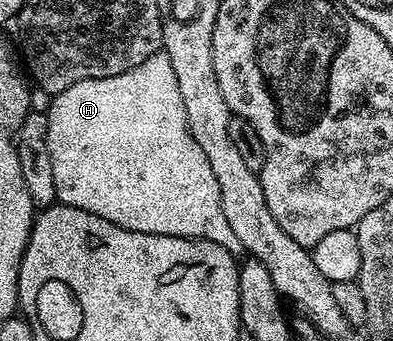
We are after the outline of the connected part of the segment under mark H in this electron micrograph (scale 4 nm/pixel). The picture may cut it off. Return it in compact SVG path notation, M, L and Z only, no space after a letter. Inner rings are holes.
M164 51L153 53L151 57L144 59L144 63L132 67L132 71L72 83L72 87L53 94L51 107L45 115L48 155L52 159L52 175L56 178L56 195L61 204L76 207L80 211L88 211L92 215L100 215L100 219L108 219L108 223L116 223L116 227L124 227L128 231L155 233L169 237L193 237L224 247L224 251L228 251L236 259L243 256L244 250L240 239L232 235L232 227L228 227L228 219L224 219L224 207L220 207L220 183L216 183L216 175L212 175L212 167L208 167L208 158L204 155L204 151L200 151L196 139L192 139L192 135L186 129L186 116L184 115L184 103L180 99L180 86L176 84L172 63L168 63L168 55Z

